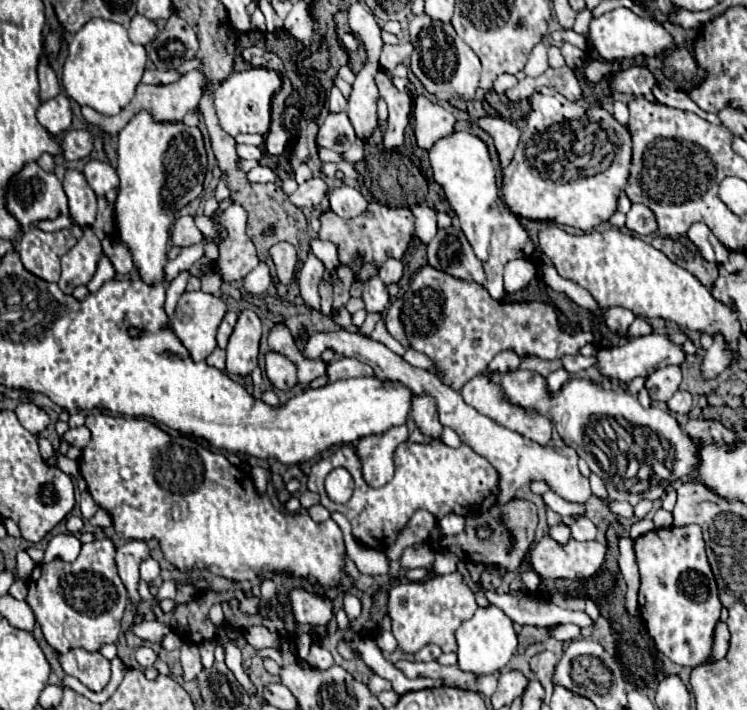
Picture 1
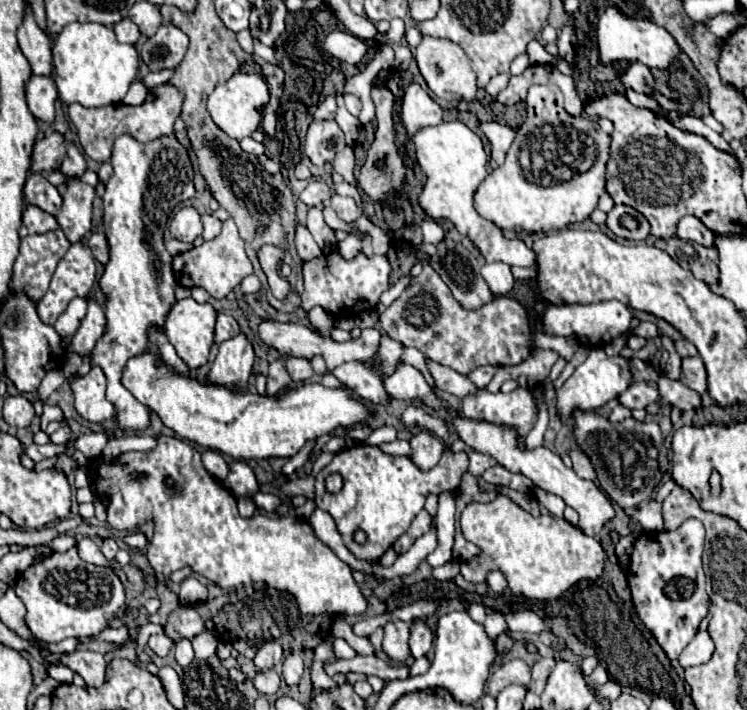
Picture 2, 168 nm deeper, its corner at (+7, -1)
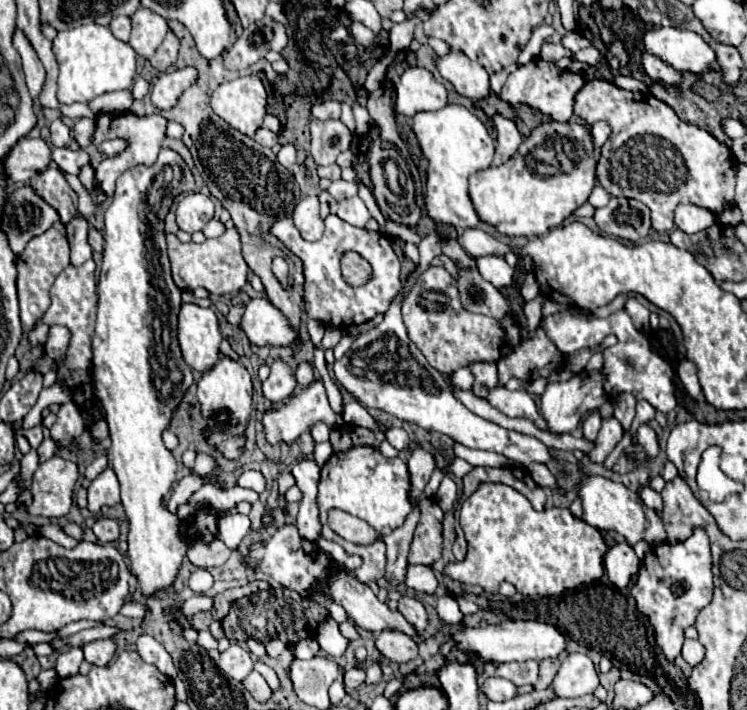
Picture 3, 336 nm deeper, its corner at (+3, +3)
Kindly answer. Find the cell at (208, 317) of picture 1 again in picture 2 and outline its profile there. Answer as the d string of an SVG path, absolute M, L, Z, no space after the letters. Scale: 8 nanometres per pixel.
M193 298L177 300L177 302L173 304L173 308L169 310L169 316L167 316L167 320L165 320L165 334L167 334L169 342L175 346L177 356L179 356L191 370L207 364L207 356L209 356L209 350L211 350L211 344L213 344L215 318L217 318L217 312L215 312L215 308L213 308L209 302L199 304L199 302L195 302Z

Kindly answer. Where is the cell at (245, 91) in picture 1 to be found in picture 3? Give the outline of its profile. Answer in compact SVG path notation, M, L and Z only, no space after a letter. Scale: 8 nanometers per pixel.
M241 76L211 94L213 112L231 128L253 136L267 114L267 92L259 76Z

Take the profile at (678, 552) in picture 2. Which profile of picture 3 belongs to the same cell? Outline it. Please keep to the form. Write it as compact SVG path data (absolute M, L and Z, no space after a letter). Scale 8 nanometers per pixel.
M693 530L693 536L685 542L663 542L651 546L651 552L645 556L639 568L639 578L631 588L637 608L649 618L655 642L669 662L681 654L683 632L687 626L695 624L697 614L713 598L713 574L711 574L711 552L709 538L705 530Z

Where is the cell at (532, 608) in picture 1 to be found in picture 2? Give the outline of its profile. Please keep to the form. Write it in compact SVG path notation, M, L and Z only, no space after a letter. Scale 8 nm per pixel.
M451 560L451 562L443 564L443 566L433 568L431 574L433 574L435 580L453 580L459 574L459 564L455 560Z

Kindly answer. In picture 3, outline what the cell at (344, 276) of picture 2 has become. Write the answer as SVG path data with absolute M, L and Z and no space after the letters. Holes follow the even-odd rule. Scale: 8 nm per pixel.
M329 214L325 218L325 234L319 242L313 242L311 252L307 252L307 244L291 218L277 220L277 224L271 226L271 234L275 234L295 256L303 260L303 276L305 276L305 312L309 318L315 318L323 322L325 326L333 328L349 328L361 322L371 320L375 314L385 312L391 304L391 300L397 296L397 292L402 288L399 280L399 258L395 256L389 240L381 232L369 232L365 228L351 226L343 222L339 216ZM345 250L355 250L363 258L367 258L373 266L373 280L361 288L349 286L343 276L341 276L341 252Z

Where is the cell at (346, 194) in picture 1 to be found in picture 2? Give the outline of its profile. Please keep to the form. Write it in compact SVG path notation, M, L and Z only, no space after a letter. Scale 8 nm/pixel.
M339 194L331 196L331 208L337 212L337 216L345 222L355 222L361 216L361 210L357 208L353 198L345 198Z

